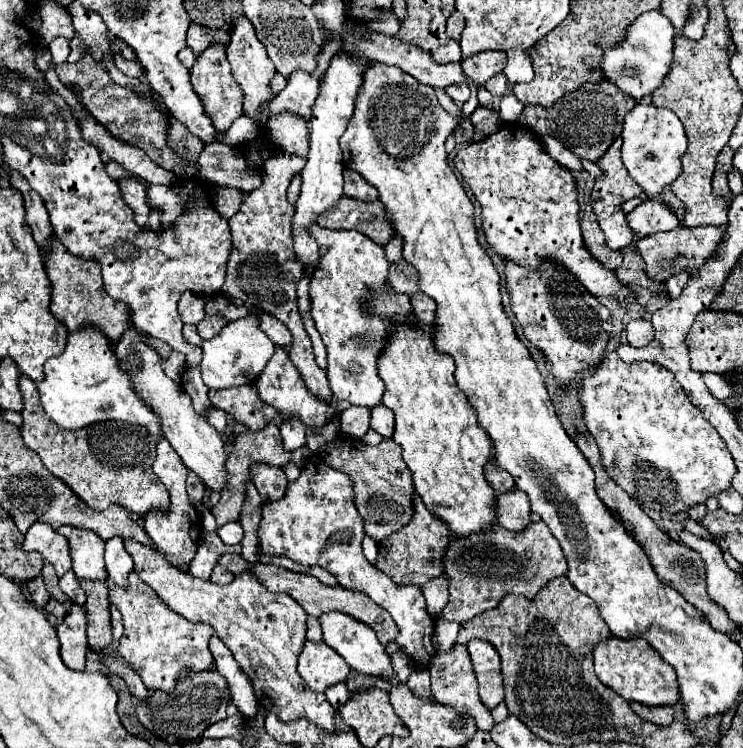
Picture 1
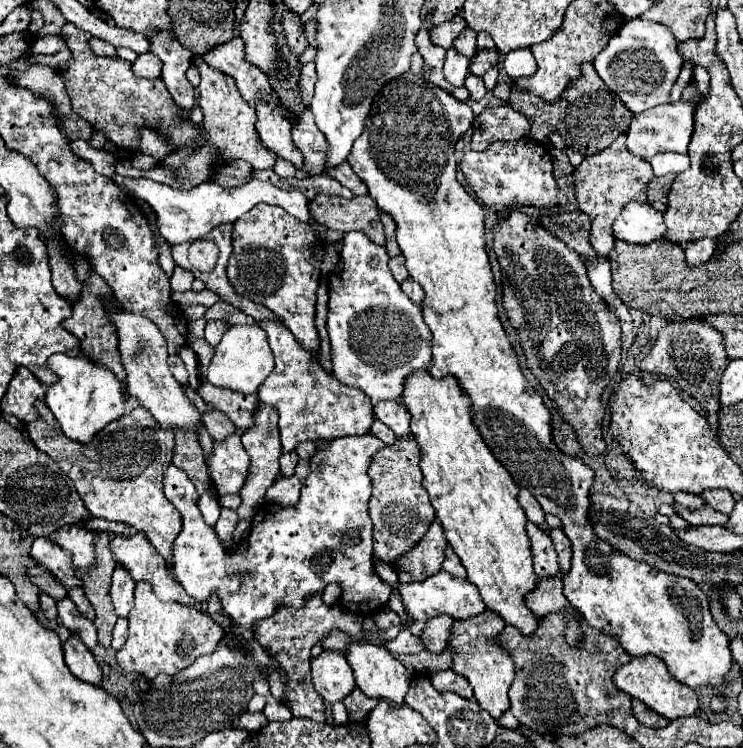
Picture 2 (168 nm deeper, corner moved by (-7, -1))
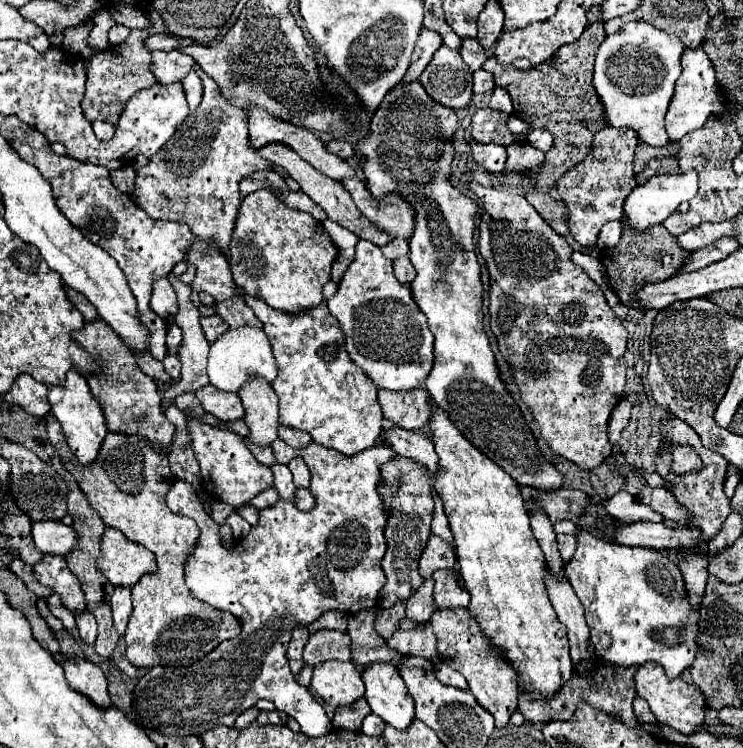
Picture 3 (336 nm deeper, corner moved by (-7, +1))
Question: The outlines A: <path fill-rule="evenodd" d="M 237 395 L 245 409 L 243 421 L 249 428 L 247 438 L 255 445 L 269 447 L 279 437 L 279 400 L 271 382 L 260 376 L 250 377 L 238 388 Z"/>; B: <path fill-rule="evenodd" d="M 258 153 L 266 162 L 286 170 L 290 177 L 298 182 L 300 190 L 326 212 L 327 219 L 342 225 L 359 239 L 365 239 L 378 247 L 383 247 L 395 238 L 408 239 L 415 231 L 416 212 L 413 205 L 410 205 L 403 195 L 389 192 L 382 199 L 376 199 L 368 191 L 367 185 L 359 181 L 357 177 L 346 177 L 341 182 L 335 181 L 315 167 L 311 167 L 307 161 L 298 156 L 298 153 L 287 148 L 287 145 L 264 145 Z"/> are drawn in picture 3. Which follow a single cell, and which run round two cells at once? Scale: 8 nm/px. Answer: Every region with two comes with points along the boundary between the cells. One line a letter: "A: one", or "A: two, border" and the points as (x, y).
A: one
B: two, border (341, 182), (350, 193), (355, 206), (369, 220), (395, 237)

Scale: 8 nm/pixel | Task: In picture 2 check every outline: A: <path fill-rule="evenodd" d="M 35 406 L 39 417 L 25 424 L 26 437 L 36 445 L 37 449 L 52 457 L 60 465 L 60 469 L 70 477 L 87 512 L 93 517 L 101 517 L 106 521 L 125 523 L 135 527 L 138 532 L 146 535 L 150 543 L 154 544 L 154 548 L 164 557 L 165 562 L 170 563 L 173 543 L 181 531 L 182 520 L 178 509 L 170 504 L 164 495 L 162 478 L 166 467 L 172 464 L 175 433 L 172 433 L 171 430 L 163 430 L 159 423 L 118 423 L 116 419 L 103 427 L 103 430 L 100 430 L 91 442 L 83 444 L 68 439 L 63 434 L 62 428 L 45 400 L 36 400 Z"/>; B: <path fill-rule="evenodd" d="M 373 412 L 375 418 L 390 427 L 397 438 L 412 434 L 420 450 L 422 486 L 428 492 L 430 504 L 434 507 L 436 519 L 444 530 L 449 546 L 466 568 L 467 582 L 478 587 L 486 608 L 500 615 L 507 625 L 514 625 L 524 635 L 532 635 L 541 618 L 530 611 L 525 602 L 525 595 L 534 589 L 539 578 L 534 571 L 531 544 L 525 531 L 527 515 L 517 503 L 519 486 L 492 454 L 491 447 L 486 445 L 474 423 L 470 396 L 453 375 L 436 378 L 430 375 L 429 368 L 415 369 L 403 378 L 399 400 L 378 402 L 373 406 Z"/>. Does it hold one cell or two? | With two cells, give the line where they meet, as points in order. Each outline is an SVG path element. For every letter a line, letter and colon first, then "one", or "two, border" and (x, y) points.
A: one
B: two, border (399, 400), (410, 415), (409, 428), (411, 433)

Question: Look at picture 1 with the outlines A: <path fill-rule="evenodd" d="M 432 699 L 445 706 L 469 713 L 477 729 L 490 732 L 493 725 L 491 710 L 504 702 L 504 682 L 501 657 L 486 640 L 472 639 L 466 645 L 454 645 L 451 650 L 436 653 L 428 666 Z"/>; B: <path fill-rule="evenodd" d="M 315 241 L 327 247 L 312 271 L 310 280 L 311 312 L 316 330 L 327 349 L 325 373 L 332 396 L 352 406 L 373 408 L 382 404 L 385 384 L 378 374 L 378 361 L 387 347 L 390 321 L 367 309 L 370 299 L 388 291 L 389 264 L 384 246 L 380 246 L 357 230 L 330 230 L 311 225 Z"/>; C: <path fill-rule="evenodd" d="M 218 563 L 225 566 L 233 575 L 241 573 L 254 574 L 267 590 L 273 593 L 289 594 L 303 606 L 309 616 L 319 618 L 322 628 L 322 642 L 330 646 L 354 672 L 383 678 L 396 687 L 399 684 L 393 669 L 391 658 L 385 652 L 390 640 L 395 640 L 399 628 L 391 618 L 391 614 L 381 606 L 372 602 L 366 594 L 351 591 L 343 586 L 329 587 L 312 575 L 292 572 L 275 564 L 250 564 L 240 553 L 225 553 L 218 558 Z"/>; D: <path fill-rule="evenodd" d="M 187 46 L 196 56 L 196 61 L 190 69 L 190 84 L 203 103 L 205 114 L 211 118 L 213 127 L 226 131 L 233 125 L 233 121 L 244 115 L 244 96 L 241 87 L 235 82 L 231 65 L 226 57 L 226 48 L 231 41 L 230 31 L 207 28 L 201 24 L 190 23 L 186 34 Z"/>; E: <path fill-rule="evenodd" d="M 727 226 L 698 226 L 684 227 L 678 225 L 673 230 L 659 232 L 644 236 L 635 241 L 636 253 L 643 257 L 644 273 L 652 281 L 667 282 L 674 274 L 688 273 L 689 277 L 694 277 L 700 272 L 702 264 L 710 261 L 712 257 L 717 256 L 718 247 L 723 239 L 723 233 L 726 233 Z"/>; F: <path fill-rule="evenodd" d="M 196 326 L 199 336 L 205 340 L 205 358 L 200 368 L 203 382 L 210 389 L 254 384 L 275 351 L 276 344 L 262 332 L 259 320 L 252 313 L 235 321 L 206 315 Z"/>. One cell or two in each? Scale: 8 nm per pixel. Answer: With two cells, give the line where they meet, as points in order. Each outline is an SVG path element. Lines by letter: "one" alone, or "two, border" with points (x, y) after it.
A: two, border (466, 645), (472, 672), (476, 677), (478, 697), (490, 710)
B: one
C: two, border (318, 617), (322, 613), (334, 610), (347, 613), (366, 623), (384, 647)
D: two, border (225, 49), (220, 44), (214, 44), (196, 57)
E: one
F: two, border (228, 321), (216, 335), (205, 340)

